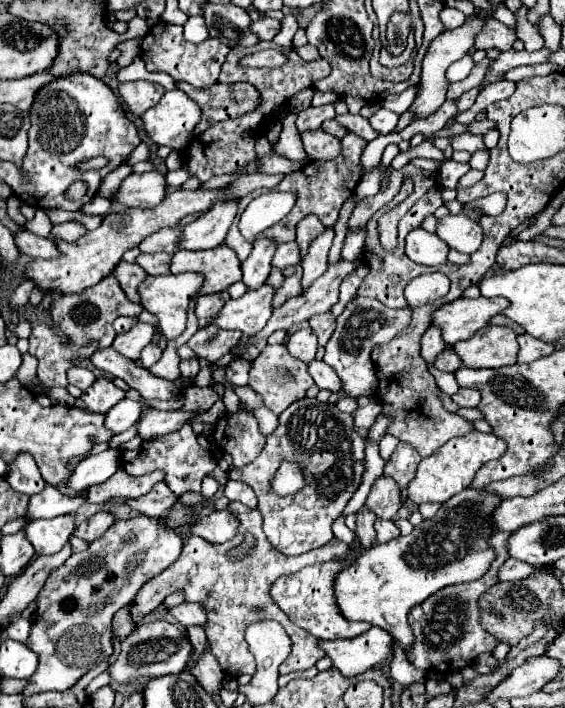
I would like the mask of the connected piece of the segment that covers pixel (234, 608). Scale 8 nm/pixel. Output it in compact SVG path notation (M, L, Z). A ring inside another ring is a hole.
M229 503L229 507L233 511L237 511L237 515L241 519L239 533L223 545L207 543L201 537L189 537L183 551L181 551L181 555L179 555L179 559L169 569L165 569L163 575L157 575L155 579L149 579L137 591L137 597L133 599L133 605L129 609L133 625L139 625L143 621L143 617L153 613L163 603L163 599L167 595L181 589L181 591L185 591L185 601L201 603L205 607L205 611L209 615L209 625L205 629L207 631L207 641L211 645L211 653L217 657L217 661L219 661L219 665L221 665L221 669L225 671L227 677L235 677L239 673L249 673L249 675L255 673L255 659L247 649L243 633L245 633L247 625L251 625L253 621L259 621L259 619L271 619L271 621L281 623L283 629L287 631L287 635L293 641L293 649L291 649L289 657L279 665L279 675L313 667L317 659L325 657L325 653L317 647L317 643L319 643L317 637L309 635L307 631L299 629L295 623L291 623L287 619L287 615L269 597L269 587L281 575L291 575L291 573L301 571L305 565L325 563L325 561L331 561L339 555L345 555L349 545L345 545L343 541L331 539L325 547L321 547L317 551L309 551L309 553L303 553L299 557L285 557L283 553L279 553L271 545L267 535L263 535L263 517L257 509L249 509L241 503ZM245 531L253 533L255 545L253 545L249 555L245 555L241 561L233 563L231 559L227 559L227 553L243 543Z

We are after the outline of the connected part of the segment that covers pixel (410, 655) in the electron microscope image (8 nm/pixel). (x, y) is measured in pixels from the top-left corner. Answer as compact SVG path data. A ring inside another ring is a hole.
M495 533L491 537L495 561L491 563L491 567L487 569L487 575L483 575L483 579L445 587L443 591L437 591L435 595L427 597L423 603L419 603L417 607L411 609L409 623L411 623L411 631L415 635L415 641L407 649L405 655L407 655L407 659L413 667L423 669L423 671L433 669L433 671L439 671L439 673L447 673L451 669L465 669L477 659L477 655L495 649L497 639L491 633L483 631L481 625L479 625L481 609L477 605L477 599L491 585L497 583L497 569L509 559L507 537L509 537L509 533Z

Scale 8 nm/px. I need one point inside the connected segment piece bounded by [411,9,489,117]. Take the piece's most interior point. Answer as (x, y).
(451, 45)

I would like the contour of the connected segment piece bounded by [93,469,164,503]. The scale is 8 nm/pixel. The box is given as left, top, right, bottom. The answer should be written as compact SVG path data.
M119 469L111 479L105 481L105 485L97 485L93 489L93 499L95 499L95 503L103 503L113 497L139 499L139 497L147 495L163 479L164 474L161 471L153 471L153 473L136 477L127 475L123 469Z

